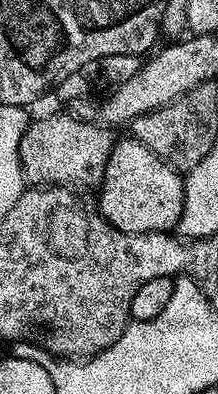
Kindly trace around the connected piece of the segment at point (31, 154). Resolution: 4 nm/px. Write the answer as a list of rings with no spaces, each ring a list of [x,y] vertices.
[[[52,113],[41,121],[33,120],[20,144],[20,166],[25,182],[32,187],[68,185],[71,181],[99,182],[112,153],[114,136],[111,128],[92,121],[68,113]]]

